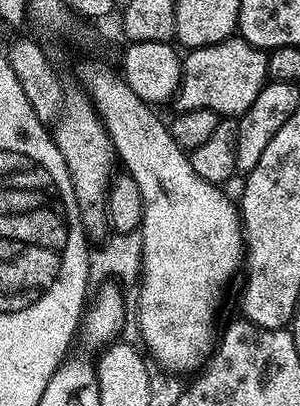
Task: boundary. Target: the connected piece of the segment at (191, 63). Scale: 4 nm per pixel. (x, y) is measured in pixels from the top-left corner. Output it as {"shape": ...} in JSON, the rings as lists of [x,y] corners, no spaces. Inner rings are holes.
{"shape":[[[240,36],[219,44],[198,46],[184,55],[181,83],[175,93],[178,111],[209,109],[220,116],[240,116],[255,104],[255,96],[264,88],[269,77],[267,54]]]}

